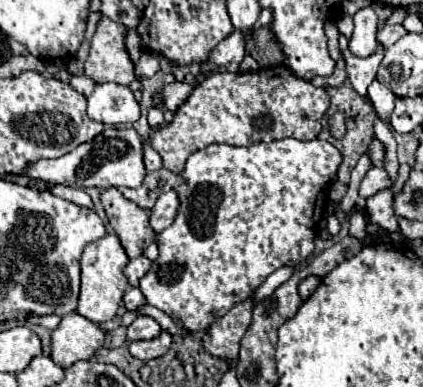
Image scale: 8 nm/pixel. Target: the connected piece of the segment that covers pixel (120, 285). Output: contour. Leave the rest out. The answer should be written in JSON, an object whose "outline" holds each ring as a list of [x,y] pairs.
{"outline":[[[104,235],[98,241],[92,241],[86,245],[82,259],[80,259],[80,267],[82,267],[82,289],[80,289],[80,301],[78,301],[78,313],[94,323],[102,323],[102,321],[110,321],[116,311],[118,305],[122,301],[122,295],[128,287],[128,279],[122,273],[122,269],[128,263],[128,255],[118,239],[118,235]]]}

